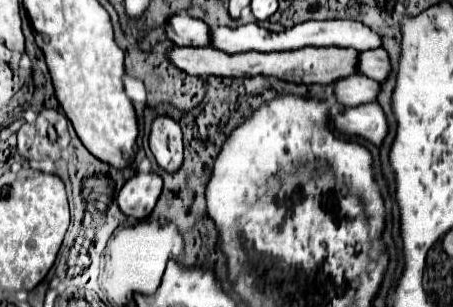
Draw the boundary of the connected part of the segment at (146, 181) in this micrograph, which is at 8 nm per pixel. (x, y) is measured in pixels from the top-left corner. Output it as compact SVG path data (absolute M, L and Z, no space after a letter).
M157 173L133 175L131 179L125 181L117 197L121 211L133 219L145 219L153 211L161 195L161 185L163 181Z

